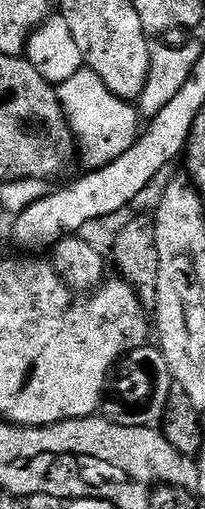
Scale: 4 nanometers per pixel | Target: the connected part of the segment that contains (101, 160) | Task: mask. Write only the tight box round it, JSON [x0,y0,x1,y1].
[57,67,141,170]

